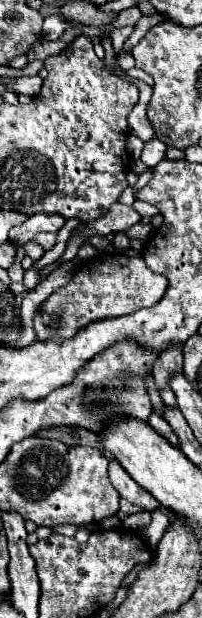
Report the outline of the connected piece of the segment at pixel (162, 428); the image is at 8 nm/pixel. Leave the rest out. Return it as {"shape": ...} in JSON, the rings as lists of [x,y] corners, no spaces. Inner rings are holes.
{"shape":[[[153,412],[153,414],[149,416],[149,424],[151,424],[151,426],[153,426],[161,436],[165,436],[173,446],[179,446],[177,434],[171,430],[171,426],[169,426],[169,424],[159,416],[159,414],[155,414],[155,412]]]}

